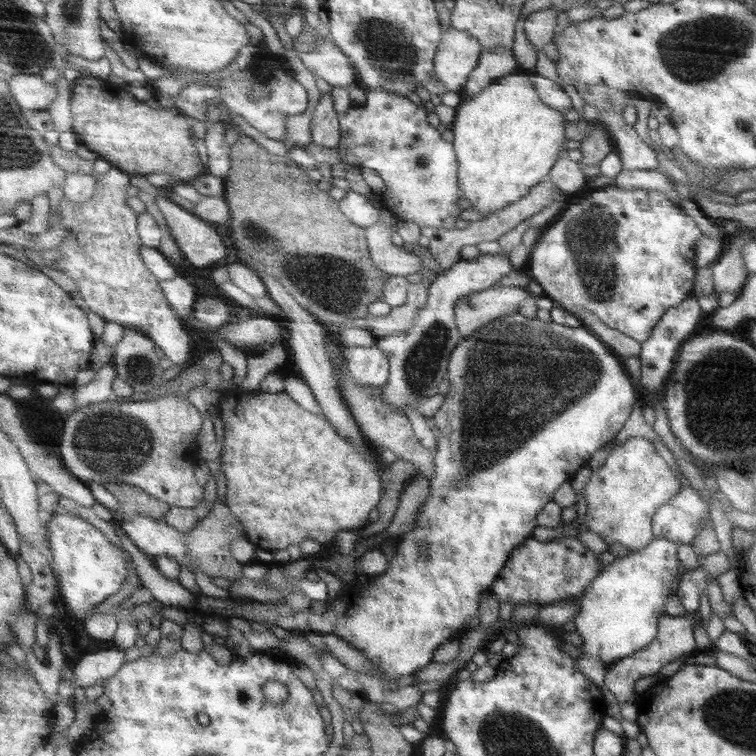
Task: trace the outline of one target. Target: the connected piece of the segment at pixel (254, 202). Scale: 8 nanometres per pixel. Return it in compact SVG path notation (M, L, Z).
M241 130L241 133L243 134L242 140L239 140L236 144L233 146L233 169L231 172L231 175L226 178L227 181L227 192L226 192L226 198L228 200L228 203L231 204L231 211L233 214L233 220L230 224L232 231L233 231L233 238L236 244L238 245L238 248L240 248L240 253L251 256L251 259L258 259L259 261L262 261L263 263L266 263L271 270L271 273L274 273L274 276L277 276L285 285L286 288L289 288L289 291L308 309L311 310L317 317L319 317L322 320L326 321L332 321L332 322L344 322L348 319L368 319L371 315L371 306L374 304L374 302L378 302L380 299L385 298L385 288L388 284L388 281L393 277L390 273L387 273L385 270L382 270L376 263L373 257L373 250L369 241L368 231L363 226L358 226L352 218L349 217L345 213L342 207L342 202L336 202L334 198L332 198L332 194L330 194L330 191L322 190L320 186L318 186L318 181L314 180L312 176L310 176L310 173L307 169L305 169L303 166L300 166L298 162L295 160L290 159L288 156L278 156L276 154L272 154L272 152L268 152L258 140L254 140L252 136L247 136L244 134L244 132Z

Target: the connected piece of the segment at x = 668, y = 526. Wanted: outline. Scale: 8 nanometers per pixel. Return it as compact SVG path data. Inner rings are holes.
M683 486L652 517L652 534L672 542L692 545L702 519L709 516L709 506L692 486Z

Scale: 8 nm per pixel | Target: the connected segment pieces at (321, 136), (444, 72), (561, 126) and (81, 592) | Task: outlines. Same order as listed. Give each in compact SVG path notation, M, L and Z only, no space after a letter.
M332 91L324 94L320 100L313 120L313 135L314 141L319 145L328 148L341 146L343 126Z
M454 26L445 31L435 72L450 92L462 94L484 52L482 43L466 30Z
M520 68L520 71L518 72L499 78L499 80L496 81L494 84L492 84L492 86L489 86L486 90L483 90L480 94L477 94L475 97L472 96L470 98L463 98L461 104L456 108L456 121L452 124L451 128L455 132L455 141L453 143L454 146L457 146L459 158L461 159L460 179L461 179L463 198L471 201L471 203L474 205L474 208L472 209L485 213L487 216L485 216L484 218L490 216L493 212L498 212L499 210L502 210L503 208L510 206L510 204L512 204L513 202L518 202L519 200L522 200L522 198L532 193L531 190L532 188L535 188L543 180L546 180L548 178L548 174L552 172L553 166L556 164L557 160L561 156L561 152L564 149L566 149L566 143L569 141L565 135L565 122L567 122L567 120L564 119L564 113L562 111L556 110L554 107L548 106L546 102L542 100L541 95L538 94L537 88L534 86L534 79L533 79L534 72L535 71L526 70L526 68Z
M58 507L58 511L56 511L53 517L49 517L48 530L50 530L50 539L53 544L55 569L61 578L61 596L68 609L71 610L70 612L83 622L90 616L92 608L100 606L110 596L122 592L122 588L126 586L126 582L128 582L128 578L130 578L133 570L136 571L140 578L139 588L144 586L140 572L138 572L138 566L130 552L122 550L120 546L116 546L100 528L96 528L88 520L78 517L78 515L76 516L75 513L68 513L62 507Z

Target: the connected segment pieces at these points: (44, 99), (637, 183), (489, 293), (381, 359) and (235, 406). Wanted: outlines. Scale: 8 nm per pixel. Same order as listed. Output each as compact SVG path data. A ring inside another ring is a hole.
M12 74L11 87L15 97L26 112L48 110L60 96L60 86L57 83L49 83L45 76L38 74Z
M624 170L614 180L614 185L624 190L652 190L662 192L666 198L678 203L675 185L662 173L662 170Z
M494 286L462 297L457 304L461 333L464 338L472 337L495 320L518 314L533 294L537 293L529 286Z
M344 346L345 359L354 379L362 387L384 387L390 382L390 357L379 347Z
M242 389L223 392L223 398L218 403L220 417L225 424L225 441L223 444L223 470L228 482L228 503L234 514L243 522L246 528L248 540L255 546L274 552L275 550L288 549L291 546L304 544L307 540L317 540L325 546L336 545L338 536L346 530L364 530L371 524L373 512L380 506L384 498L385 486L382 467L378 467L378 461L374 459L372 450L358 449L354 443L342 437L334 424L327 418L322 418L302 407L290 394L283 392L244 392Z

